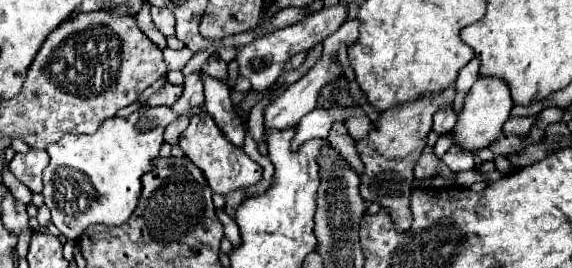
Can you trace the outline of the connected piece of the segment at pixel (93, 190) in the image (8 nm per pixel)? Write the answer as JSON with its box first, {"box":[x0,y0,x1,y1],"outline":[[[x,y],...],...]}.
{"box":[44,107,176,239],"outline":[[[140,107],[128,117],[112,117],[100,125],[94,135],[64,135],[60,141],[46,147],[50,155],[50,165],[44,169],[44,203],[52,211],[52,223],[58,231],[76,239],[88,225],[122,225],[128,221],[136,209],[138,197],[142,193],[142,175],[154,169],[154,159],[162,147],[162,133],[168,123],[176,119],[170,107]]]}

